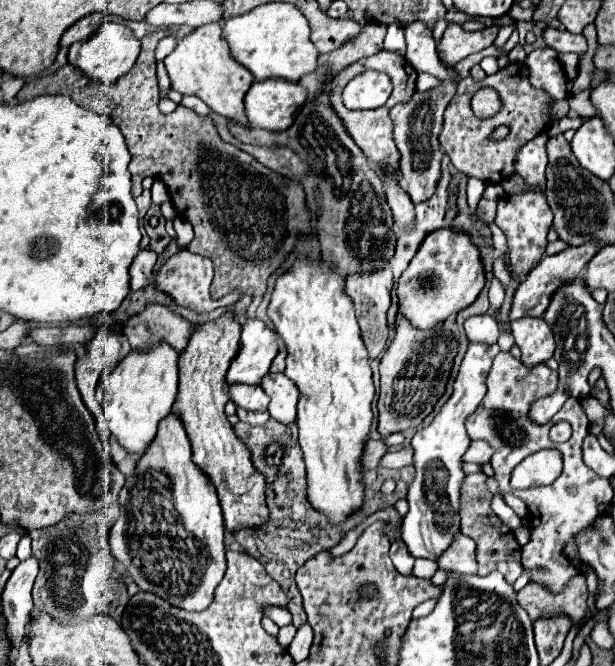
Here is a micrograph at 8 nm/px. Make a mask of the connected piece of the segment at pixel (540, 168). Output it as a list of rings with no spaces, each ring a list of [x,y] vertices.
[[[541,132],[531,142],[527,142],[519,150],[519,160],[515,164],[515,172],[531,186],[541,186],[543,192],[543,180],[545,180],[545,166],[547,166],[547,144],[549,136]]]

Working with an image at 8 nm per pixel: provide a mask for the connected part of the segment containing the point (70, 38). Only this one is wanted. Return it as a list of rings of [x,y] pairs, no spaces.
[[[93,12],[81,20],[77,20],[71,28],[67,28],[61,36],[61,46],[63,48],[69,48],[73,42],[79,42],[79,40],[87,40],[105,20],[105,12]]]

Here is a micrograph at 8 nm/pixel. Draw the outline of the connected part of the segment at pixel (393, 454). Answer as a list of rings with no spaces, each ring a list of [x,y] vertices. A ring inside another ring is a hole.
[[[403,446],[401,450],[387,452],[387,456],[383,456],[379,466],[383,466],[383,468],[403,468],[403,466],[411,464],[411,458],[413,458],[413,448]]]

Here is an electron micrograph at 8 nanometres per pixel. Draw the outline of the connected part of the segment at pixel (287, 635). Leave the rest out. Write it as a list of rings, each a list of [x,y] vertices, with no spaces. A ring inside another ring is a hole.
[[[289,624],[286,627],[280,628],[279,633],[277,635],[278,642],[283,647],[288,647],[295,637],[297,629],[293,626],[293,624]]]

